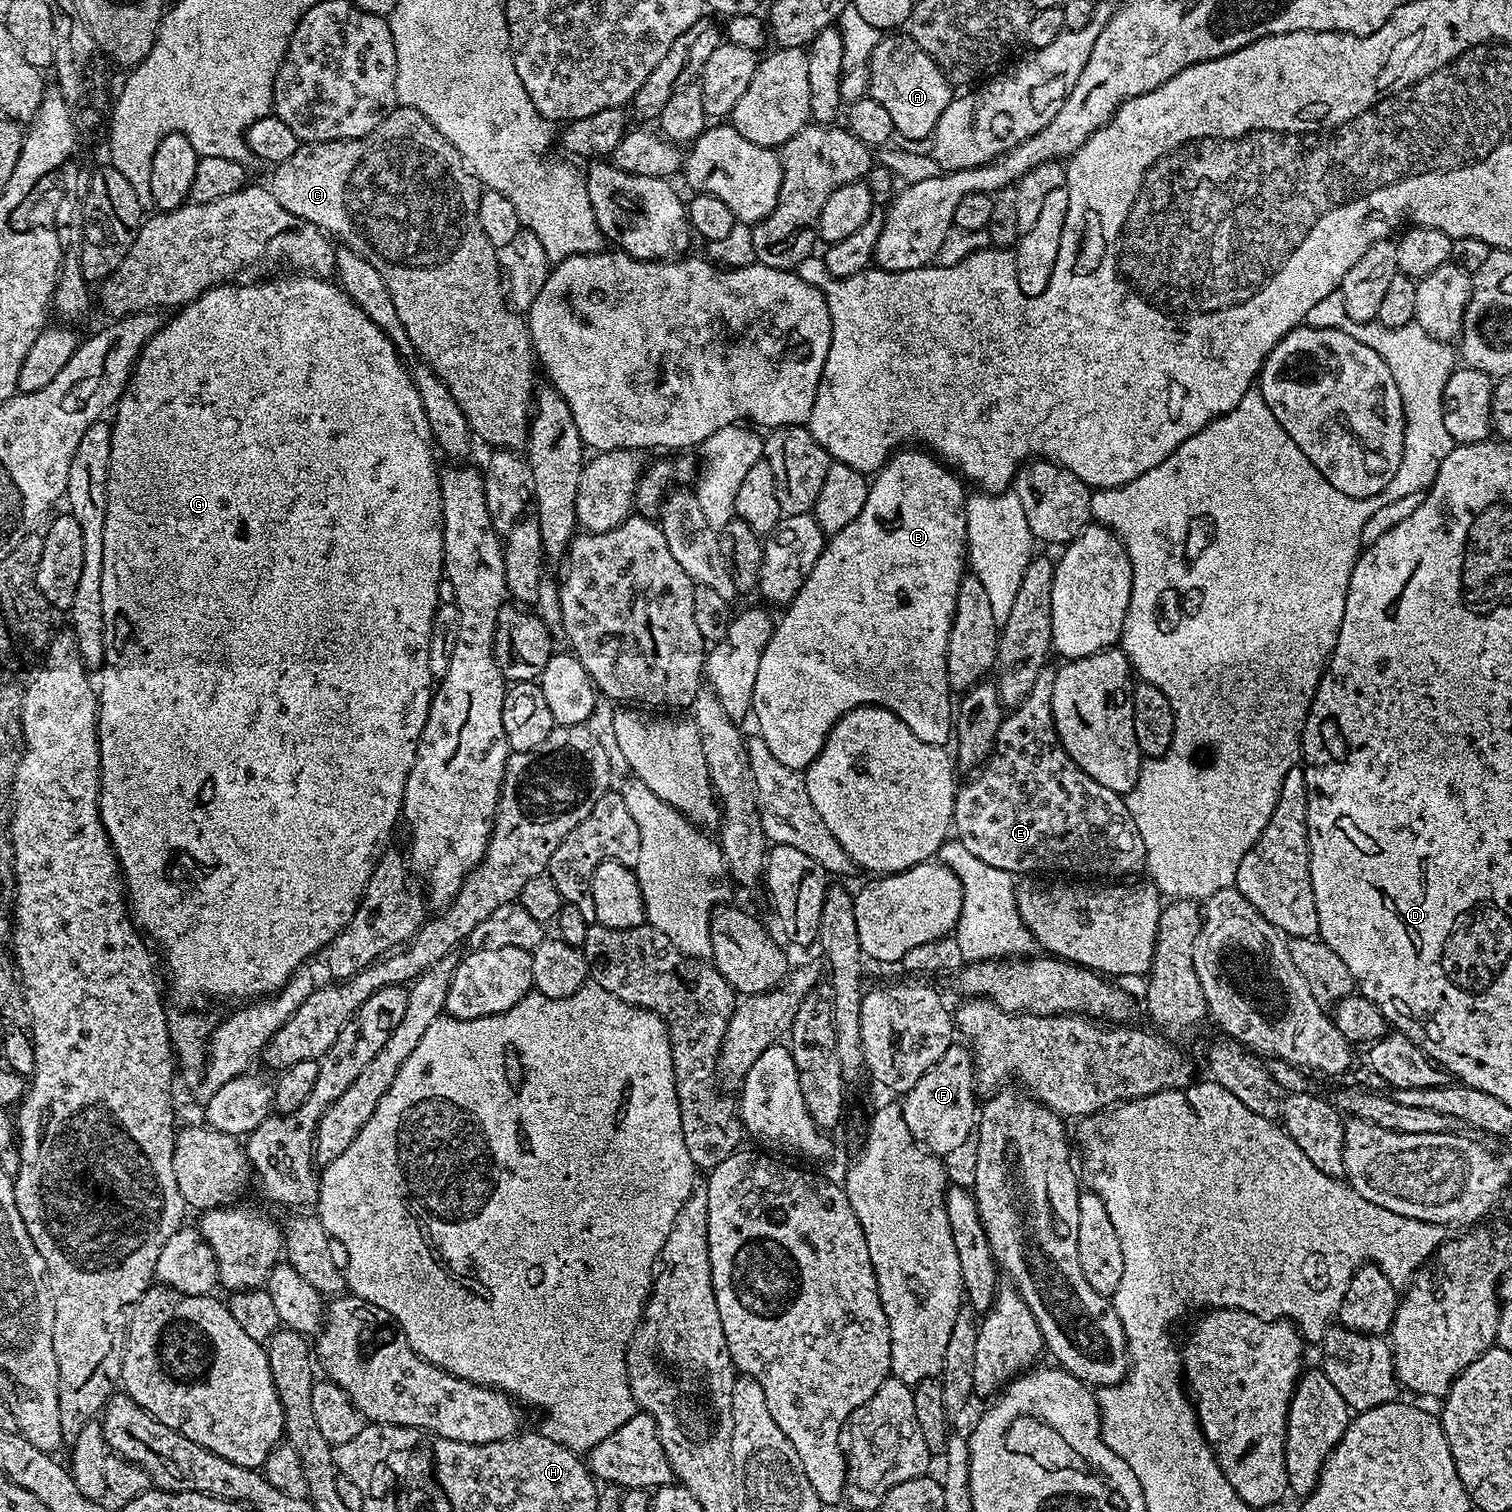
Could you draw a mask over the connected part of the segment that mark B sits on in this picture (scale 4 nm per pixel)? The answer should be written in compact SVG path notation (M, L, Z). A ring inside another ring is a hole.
M924 450L897 451L869 483L866 506L862 506L862 514L858 514L858 518L854 518L854 522L850 522L846 530L831 533L822 554L814 562L814 566L808 569L802 590L796 592L792 603L783 609L784 617L773 627L772 636L761 654L758 678L754 682L751 715L756 716L756 724L760 727L757 728L759 736L764 739L766 746L770 746L770 754L774 754L774 758L778 758L782 766L790 766L790 770L795 772L808 768L810 762L818 758L828 737L828 730L838 722L838 718L867 704L889 708L898 718L902 718L902 722L906 722L906 726L910 726L910 730L914 730L914 734L918 734L918 738L922 738L922 742L944 746L947 745L947 740L949 743L953 739L954 696L948 686L946 652L952 619L956 613L958 590L962 578L966 575L966 561L969 559L966 491L964 492L963 486L965 487L958 479L957 473L945 467L935 455Z

